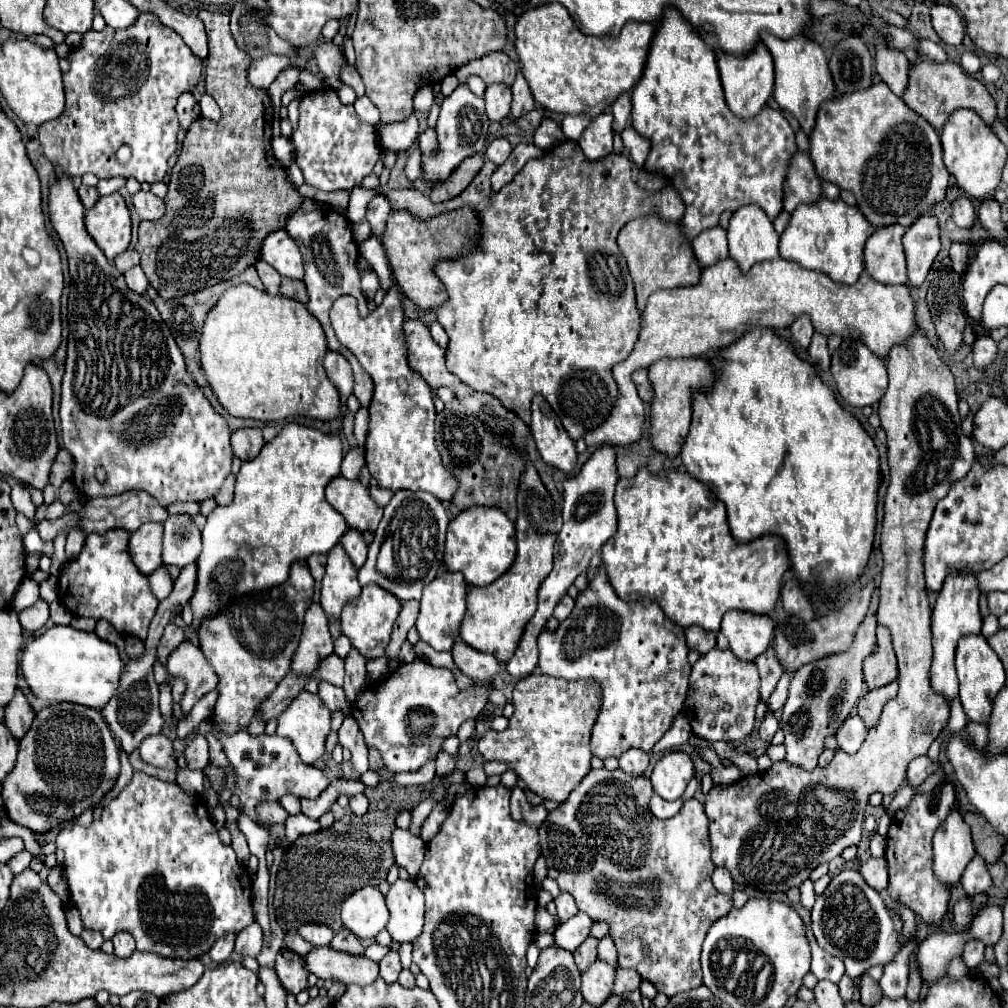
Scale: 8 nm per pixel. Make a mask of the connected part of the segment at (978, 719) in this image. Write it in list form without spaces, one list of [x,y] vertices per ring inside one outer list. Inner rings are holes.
[[[981,633],[979,635],[965,635],[959,639],[959,643],[957,643],[957,675],[959,675],[959,697],[963,699],[963,709],[967,713],[967,719],[975,721],[975,723],[987,723],[989,715],[993,711],[993,699],[1005,687],[1005,671],[1003,671],[1001,659],[989,647],[987,639]]]

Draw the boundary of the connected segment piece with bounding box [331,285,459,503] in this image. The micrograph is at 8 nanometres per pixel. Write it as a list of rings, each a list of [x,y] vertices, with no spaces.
[[[395,285],[383,299],[383,303],[369,313],[365,319],[359,317],[355,298],[343,295],[335,301],[331,309],[331,323],[337,333],[341,345],[345,345],[361,363],[361,367],[371,375],[375,383],[373,399],[369,405],[369,427],[367,427],[367,441],[365,441],[365,463],[371,471],[371,477],[377,479],[379,487],[389,491],[427,491],[441,503],[449,503],[459,487],[457,479],[445,469],[441,461],[441,453],[435,445],[435,405],[431,387],[407,365],[407,351],[405,351],[405,337],[401,325],[405,321],[403,307],[401,307],[401,293]]]

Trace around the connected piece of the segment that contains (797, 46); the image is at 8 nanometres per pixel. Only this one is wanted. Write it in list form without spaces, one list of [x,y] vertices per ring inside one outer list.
[[[767,31],[761,33],[763,43],[773,55],[775,61],[775,87],[773,87],[773,97],[779,103],[781,109],[793,113],[801,125],[801,129],[809,135],[813,125],[815,125],[815,115],[817,109],[823,101],[831,99],[835,93],[835,85],[827,67],[827,59],[823,49],[807,39],[805,35],[797,35],[793,39],[779,39]]]

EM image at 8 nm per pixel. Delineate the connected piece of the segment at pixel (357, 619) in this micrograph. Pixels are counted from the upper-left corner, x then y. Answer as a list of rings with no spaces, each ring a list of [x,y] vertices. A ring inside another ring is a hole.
[[[371,583],[365,585],[361,595],[347,603],[341,613],[341,625],[343,625],[343,635],[347,635],[353,643],[353,647],[365,657],[365,659],[377,659],[385,653],[385,647],[389,643],[389,635],[393,629],[393,623],[399,615],[401,603],[397,597],[391,597],[391,593],[383,591],[379,585]]]

